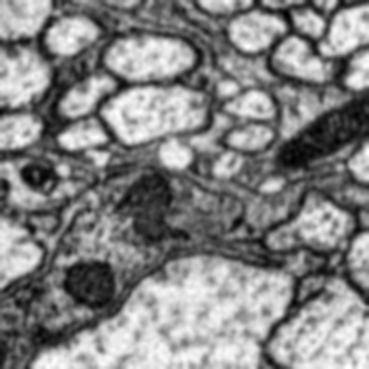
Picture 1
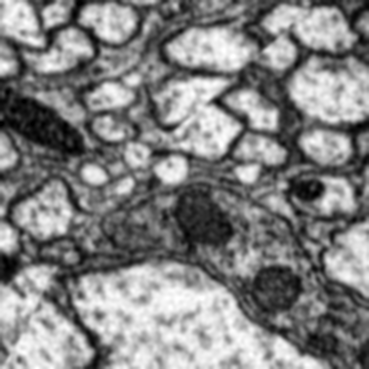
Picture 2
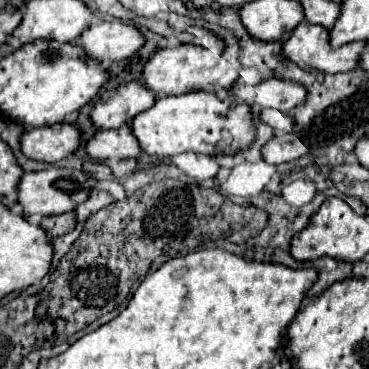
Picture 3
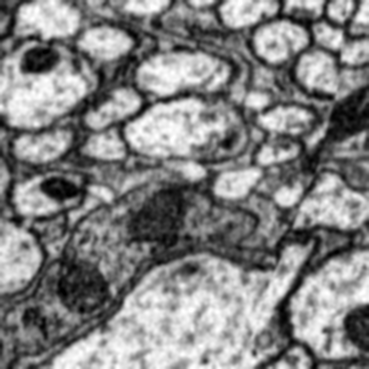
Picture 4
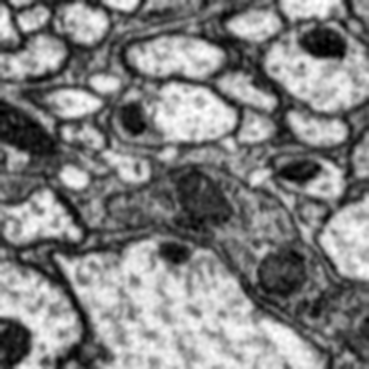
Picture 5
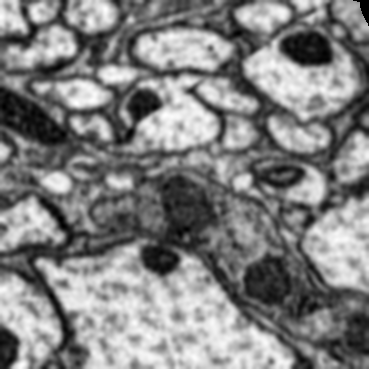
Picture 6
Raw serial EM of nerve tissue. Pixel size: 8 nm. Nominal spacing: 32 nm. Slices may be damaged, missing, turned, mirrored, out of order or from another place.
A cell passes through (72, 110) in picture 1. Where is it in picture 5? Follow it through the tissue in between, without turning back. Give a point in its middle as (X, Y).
(236, 86)

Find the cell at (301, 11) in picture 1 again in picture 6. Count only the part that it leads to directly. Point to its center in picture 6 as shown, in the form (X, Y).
(47, 10)

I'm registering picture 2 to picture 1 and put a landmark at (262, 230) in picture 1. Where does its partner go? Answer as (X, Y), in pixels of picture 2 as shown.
(85, 247)

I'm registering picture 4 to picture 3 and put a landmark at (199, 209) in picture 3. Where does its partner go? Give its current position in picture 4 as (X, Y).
(186, 214)

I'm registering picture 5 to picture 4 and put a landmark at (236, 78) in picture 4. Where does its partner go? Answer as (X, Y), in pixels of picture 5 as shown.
(128, 62)

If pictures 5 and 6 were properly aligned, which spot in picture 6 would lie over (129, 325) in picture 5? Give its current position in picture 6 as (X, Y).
(115, 332)

